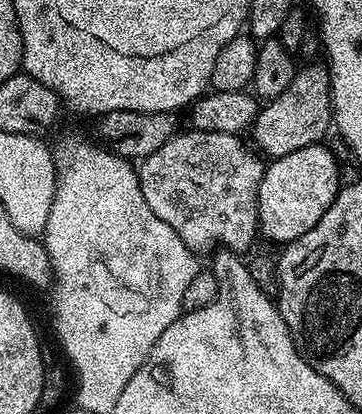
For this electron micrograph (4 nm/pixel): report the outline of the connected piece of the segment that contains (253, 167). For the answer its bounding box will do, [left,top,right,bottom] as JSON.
[139,130,266,254]

